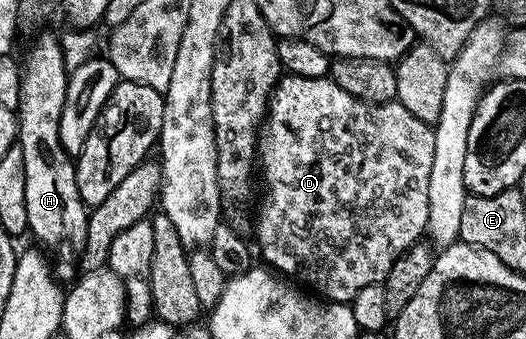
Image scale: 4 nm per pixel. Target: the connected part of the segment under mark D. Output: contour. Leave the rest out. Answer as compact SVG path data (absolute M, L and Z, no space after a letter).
M285 74L272 93L268 114L258 131L258 163L259 166L264 166L264 179L268 182L268 200L261 205L260 212L256 215L255 246L258 251L260 246L265 259L263 262L269 268L293 280L305 279L313 287L311 290L325 300L351 304L358 289L366 289L366 285L375 283L383 284L386 273L390 273L390 265L394 265L398 256L425 234L428 226L430 165L434 165L434 133L429 124L414 117L400 102L367 103L346 93L346 89L332 82L331 78L307 79Z

